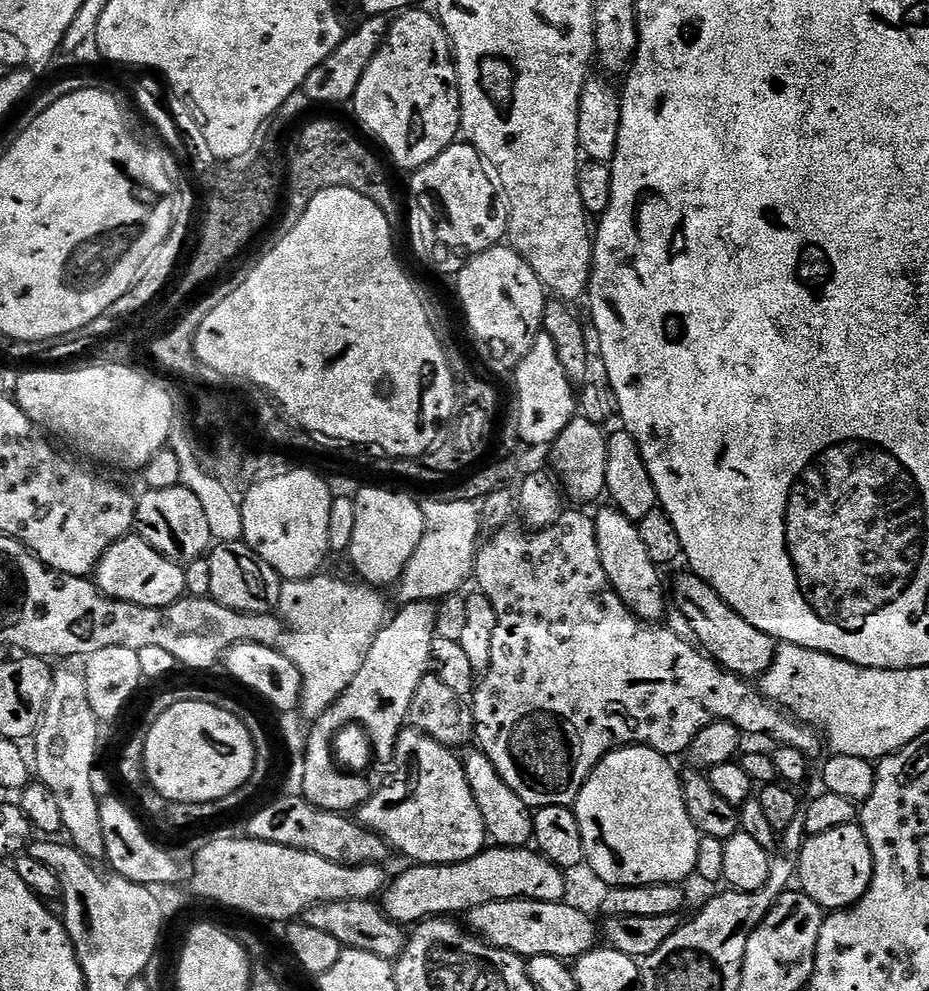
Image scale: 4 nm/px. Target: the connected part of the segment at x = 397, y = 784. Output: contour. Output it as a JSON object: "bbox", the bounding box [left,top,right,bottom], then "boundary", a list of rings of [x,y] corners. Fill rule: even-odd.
{"bbox":[359,726,486,864],"boundary":[[[408,726],[396,740],[395,760],[397,772],[393,774],[392,781],[381,788],[377,787],[367,802],[360,805],[359,823],[372,829],[395,851],[397,848],[402,855],[412,859],[409,861],[416,864],[464,864],[479,852],[483,852],[486,847],[486,833],[482,814],[466,782],[461,757],[445,744],[440,744],[426,733],[419,732],[415,726]]]}

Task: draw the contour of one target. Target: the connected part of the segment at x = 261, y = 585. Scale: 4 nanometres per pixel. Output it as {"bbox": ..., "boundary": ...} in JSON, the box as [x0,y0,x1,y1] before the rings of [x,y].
{"bbox":[207,540,282,614],"boundary":[[[240,540],[220,542],[207,553],[210,566],[210,596],[235,612],[272,614],[280,607],[282,577],[248,544]]]}

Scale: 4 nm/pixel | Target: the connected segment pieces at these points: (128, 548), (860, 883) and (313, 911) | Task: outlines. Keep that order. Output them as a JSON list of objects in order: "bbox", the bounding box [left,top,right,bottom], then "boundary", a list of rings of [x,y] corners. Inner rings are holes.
[{"bbox":[94,534,186,608],"boundary":[[[129,534],[114,542],[114,546],[106,550],[94,573],[94,583],[112,600],[134,602],[143,608],[165,608],[181,599],[186,592],[184,568],[170,558],[158,554],[154,546],[150,546],[141,536],[135,534]]]},{"bbox":[798,823,873,910],"boundary":[[[859,823],[808,836],[798,853],[799,887],[825,910],[843,910],[858,903],[872,885],[873,871],[872,848]]]},{"bbox":[302,899,408,962],"boundary":[[[375,899],[316,904],[304,911],[302,922],[306,926],[314,926],[314,930],[334,934],[334,938],[338,938],[341,949],[366,950],[366,954],[378,954],[378,958],[389,962],[399,960],[408,944],[405,925],[390,919]]]}]

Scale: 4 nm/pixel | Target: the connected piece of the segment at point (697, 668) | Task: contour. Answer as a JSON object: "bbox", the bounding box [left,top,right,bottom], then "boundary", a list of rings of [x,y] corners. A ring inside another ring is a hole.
{"bbox":[470,510,822,810],"boundary":[[[565,510],[559,518],[548,528],[533,531],[531,535],[527,531],[515,532],[512,526],[505,526],[491,533],[492,540],[485,539],[479,545],[476,553],[476,567],[474,569],[474,584],[479,591],[494,606],[496,615],[496,629],[494,630],[494,646],[490,648],[490,666],[483,673],[482,679],[477,683],[475,692],[470,697],[474,722],[476,723],[475,743],[479,751],[485,752],[494,762],[498,774],[526,802],[529,808],[535,810],[546,806],[562,806],[572,808],[576,799],[580,797],[580,791],[585,782],[590,778],[600,761],[609,752],[617,748],[639,746],[653,748],[655,752],[661,752],[663,756],[676,758],[679,752],[687,753],[692,747],[694,738],[706,730],[706,726],[716,724],[720,720],[730,722],[738,726],[741,733],[769,732],[777,741],[777,745],[785,748],[797,748],[809,754],[815,754],[822,748],[822,737],[816,729],[808,724],[802,724],[795,716],[784,711],[779,704],[773,704],[767,700],[764,693],[752,688],[747,679],[741,678],[735,672],[720,667],[711,656],[705,654],[691,639],[683,640],[676,632],[671,632],[664,626],[653,626],[651,623],[639,620],[618,598],[616,591],[610,586],[606,578],[606,570],[602,570],[602,558],[598,558],[598,542],[596,541],[596,521],[584,510]]]}

